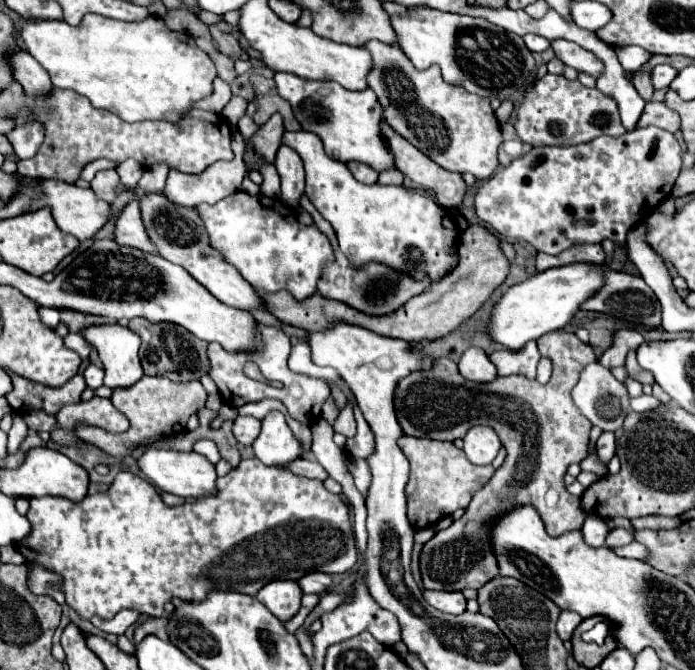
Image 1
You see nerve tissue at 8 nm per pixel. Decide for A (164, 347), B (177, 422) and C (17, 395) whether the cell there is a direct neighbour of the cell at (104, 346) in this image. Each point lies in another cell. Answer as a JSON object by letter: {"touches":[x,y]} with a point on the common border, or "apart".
{"A":{"touches":[139,347]},"B":{"touches":[130,385]},"C":"apart"}

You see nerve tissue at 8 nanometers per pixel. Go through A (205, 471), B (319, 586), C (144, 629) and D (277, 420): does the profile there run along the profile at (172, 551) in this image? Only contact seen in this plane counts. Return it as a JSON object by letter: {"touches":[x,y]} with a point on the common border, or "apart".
{"A":{"touches":[212,493]},"B":{"touches":[313,572]},"C":{"touches":[157,616]},"D":{"touches":[266,464]}}

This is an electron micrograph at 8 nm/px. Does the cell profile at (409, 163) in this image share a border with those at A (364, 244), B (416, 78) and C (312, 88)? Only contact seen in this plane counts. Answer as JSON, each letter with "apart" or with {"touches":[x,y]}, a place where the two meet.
{"A":{"touches":[440,205]},"B":{"touches":[420,150]},"C":{"touches":[387,144]}}

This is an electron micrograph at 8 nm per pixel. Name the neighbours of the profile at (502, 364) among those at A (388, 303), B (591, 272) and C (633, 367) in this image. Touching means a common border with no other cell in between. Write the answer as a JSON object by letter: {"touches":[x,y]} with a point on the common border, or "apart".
{"A":"apart","B":{"touches":[521,348]},"C":"apart"}

